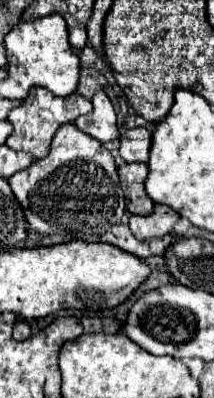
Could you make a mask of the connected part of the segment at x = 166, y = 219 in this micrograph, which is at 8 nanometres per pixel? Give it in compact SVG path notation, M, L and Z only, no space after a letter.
M154 205L154 211L150 215L132 215L130 217L130 229L136 239L152 239L152 237L164 237L168 235L180 215L164 205Z

